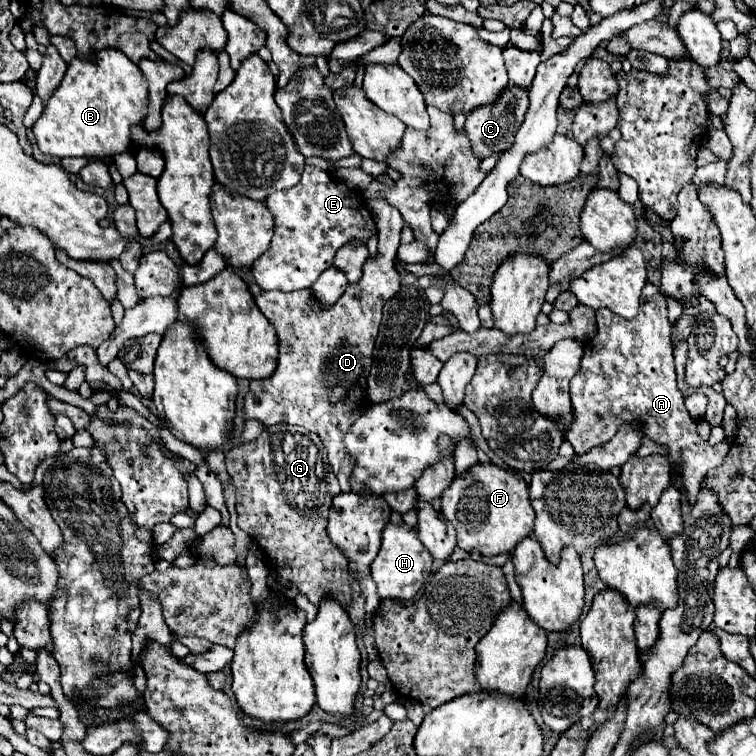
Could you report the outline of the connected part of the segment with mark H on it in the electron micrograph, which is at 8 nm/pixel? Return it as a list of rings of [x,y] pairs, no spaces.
[[[388,523],[382,531],[382,547],[380,547],[376,559],[370,565],[372,579],[378,585],[378,595],[382,599],[408,601],[424,585],[424,579],[430,575],[430,571],[432,571],[432,555],[420,543],[416,529],[408,527],[406,523],[400,523],[400,525]]]

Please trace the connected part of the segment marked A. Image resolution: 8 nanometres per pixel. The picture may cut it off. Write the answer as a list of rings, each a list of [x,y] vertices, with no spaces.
[[[646,283],[640,299],[640,315],[624,319],[608,309],[596,311],[598,333],[584,343],[584,357],[580,371],[570,381],[572,399],[572,425],[566,433],[566,441],[572,443],[578,455],[592,447],[610,441],[622,423],[644,423],[644,435],[656,443],[670,447],[668,461],[682,465],[682,485],[688,491],[690,503],[694,503],[700,483],[710,469],[716,469],[728,455],[730,441],[724,439],[718,445],[708,445],[696,433],[696,423],[690,417],[684,397],[676,387],[676,371],[672,357],[672,329],[666,317],[666,299],[658,287]]]

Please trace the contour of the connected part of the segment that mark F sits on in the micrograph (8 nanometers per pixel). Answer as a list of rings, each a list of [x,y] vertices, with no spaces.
[[[476,461],[468,471],[452,479],[452,487],[442,495],[442,515],[456,527],[458,547],[464,551],[478,551],[482,555],[510,553],[518,541],[530,537],[534,529],[534,511],[528,497],[526,481],[512,469],[502,469],[494,463]]]

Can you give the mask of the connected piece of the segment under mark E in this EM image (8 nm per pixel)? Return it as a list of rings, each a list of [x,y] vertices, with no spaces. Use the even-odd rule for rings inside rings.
[[[306,165],[298,185],[268,195],[268,209],[272,211],[274,221],[276,221],[274,237],[272,237],[270,249],[264,255],[260,255],[260,259],[256,259],[256,263],[252,265],[252,275],[264,291],[266,289],[298,291],[298,289],[310,287],[320,277],[320,273],[332,265],[332,259],[342,245],[346,245],[348,241],[354,241],[354,239],[368,241],[376,233],[376,223],[374,223],[370,211],[364,207],[362,195],[358,191],[348,189],[344,183],[330,179],[330,173],[324,169],[318,169],[318,167]]]

